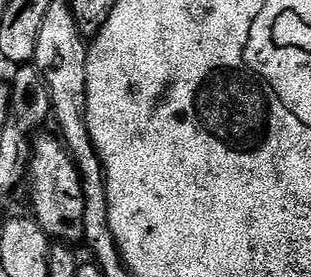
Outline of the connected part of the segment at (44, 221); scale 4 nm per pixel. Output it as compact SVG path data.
M40 134L34 140L33 154L29 159L29 171L31 167L30 214L39 222L41 229L45 229L48 239L68 245L82 244L85 233L85 193L79 170L75 160L71 157L71 152L54 134L53 136L42 135Z

